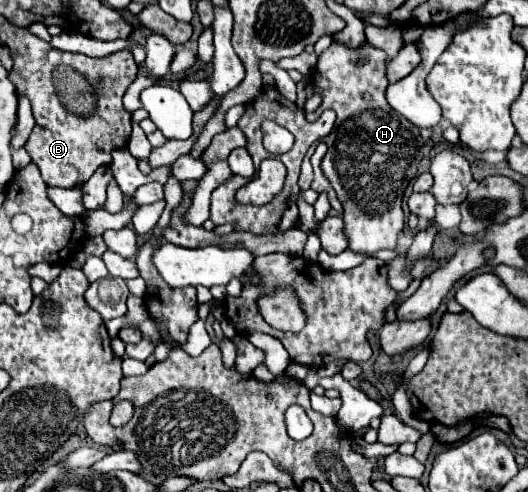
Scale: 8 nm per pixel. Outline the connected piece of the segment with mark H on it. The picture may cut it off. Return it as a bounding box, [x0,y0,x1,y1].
[306,41,424,253]

